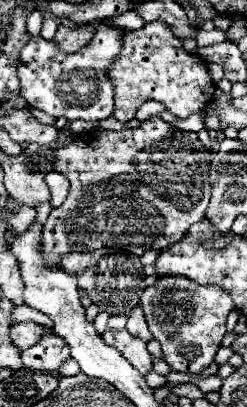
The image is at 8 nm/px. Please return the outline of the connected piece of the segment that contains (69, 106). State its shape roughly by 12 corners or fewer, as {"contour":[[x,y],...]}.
{"contour":[[98,25],[68,55],[42,37],[20,53],[20,95],[68,121],[114,111],[108,69],[122,29]]}

